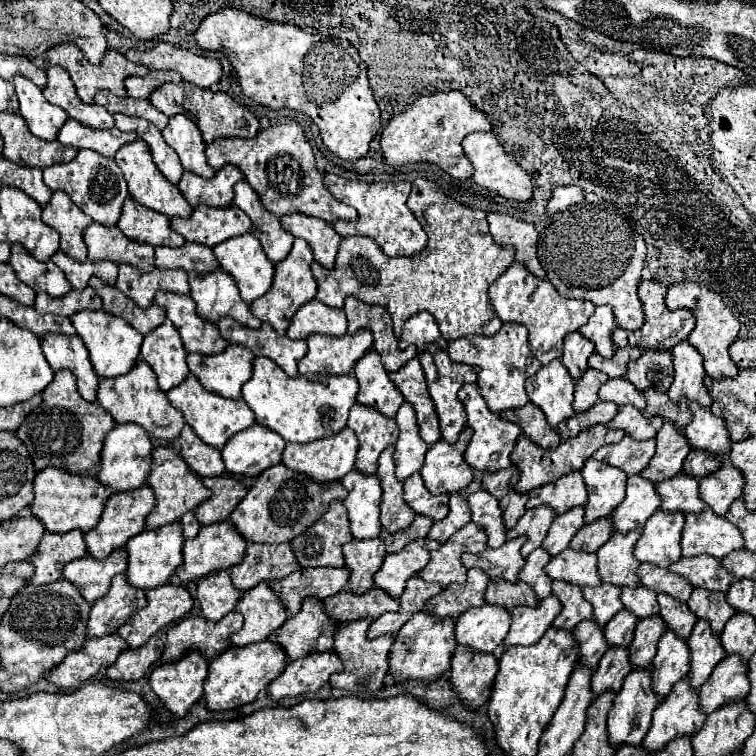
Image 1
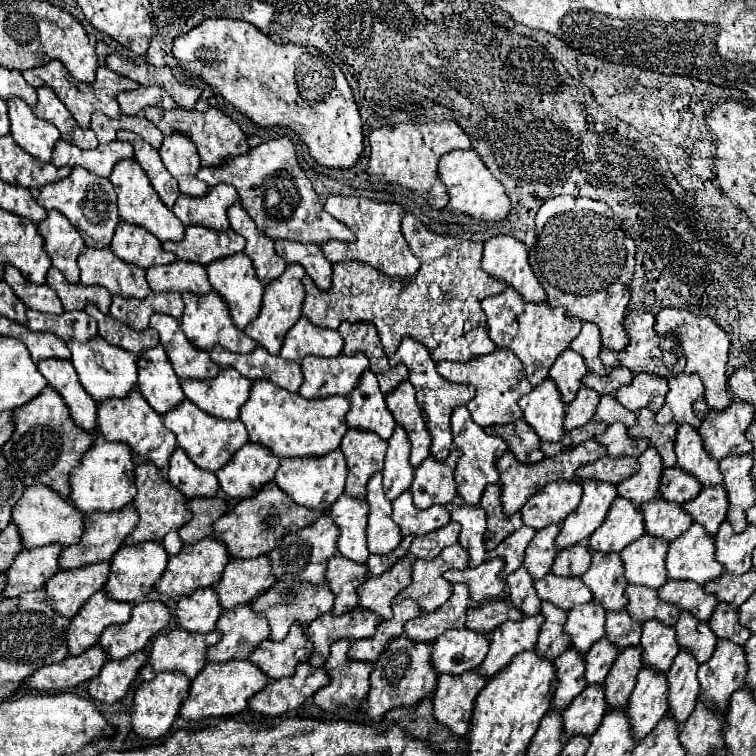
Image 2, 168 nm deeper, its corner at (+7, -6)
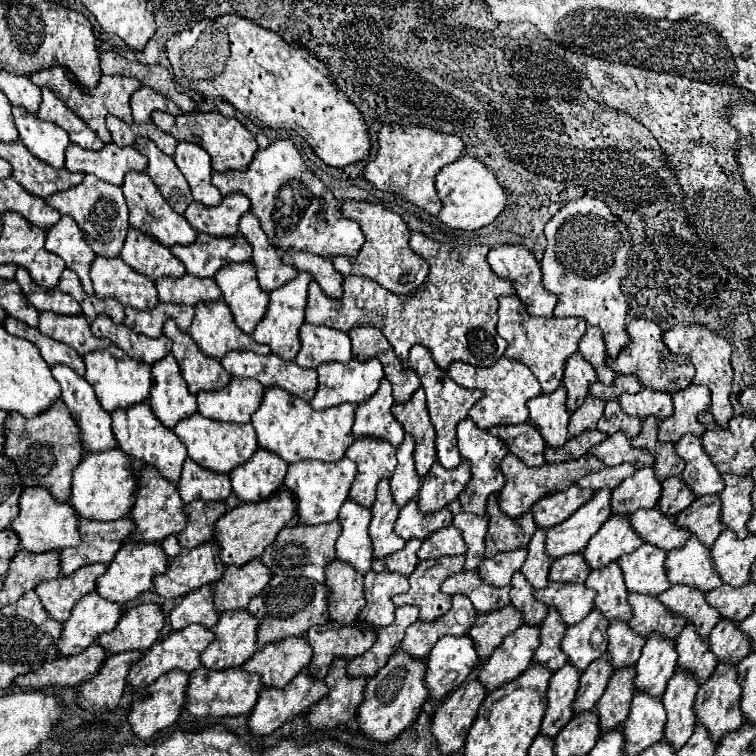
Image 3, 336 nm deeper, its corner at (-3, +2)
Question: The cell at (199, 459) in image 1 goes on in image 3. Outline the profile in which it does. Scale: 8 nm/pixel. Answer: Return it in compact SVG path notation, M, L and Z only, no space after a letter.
M189 458L183 464L183 474L177 484L181 500L185 504L193 500L227 500L231 494L231 482L227 474L215 474L199 464L191 462Z

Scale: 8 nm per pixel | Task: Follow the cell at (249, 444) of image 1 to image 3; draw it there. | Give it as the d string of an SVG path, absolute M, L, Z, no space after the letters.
M257 450L253 458L243 466L237 466L229 478L233 492L241 502L259 502L283 486L285 472L287 462L283 462L283 458L275 458L265 450Z

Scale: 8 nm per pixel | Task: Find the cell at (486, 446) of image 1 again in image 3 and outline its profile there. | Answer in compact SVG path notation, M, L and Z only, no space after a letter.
M469 418L463 420L459 426L457 426L457 446L459 446L459 454L461 458L469 460L471 464L471 480L467 484L467 488L459 494L459 502L461 502L461 508L463 512L469 512L469 514L475 514L475 516L485 516L485 502L491 494L499 492L505 484L505 478L499 470L499 464L501 460L507 456L507 446L503 446L503 442L499 442L499 438L491 436L489 432L485 430L479 430Z

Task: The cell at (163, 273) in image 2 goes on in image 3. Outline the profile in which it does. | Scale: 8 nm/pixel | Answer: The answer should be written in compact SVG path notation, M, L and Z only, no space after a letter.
M185 274L183 278L163 278L163 282L157 282L157 296L165 304L195 306L199 302L219 300L221 292L213 278L191 278Z

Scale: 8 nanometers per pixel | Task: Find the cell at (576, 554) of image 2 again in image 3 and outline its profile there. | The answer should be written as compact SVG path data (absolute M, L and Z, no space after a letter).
M567 554L559 560L553 560L549 570L549 582L583 584L587 576L589 576L589 566L583 560L583 554Z

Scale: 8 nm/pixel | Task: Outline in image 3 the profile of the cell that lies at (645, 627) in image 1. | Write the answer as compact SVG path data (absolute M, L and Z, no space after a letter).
M623 668L617 670L603 696L599 698L595 710L599 714L599 728L601 732L611 732L615 728L619 728L625 718L629 716L629 706L631 706L631 698L635 694L633 688L633 668Z

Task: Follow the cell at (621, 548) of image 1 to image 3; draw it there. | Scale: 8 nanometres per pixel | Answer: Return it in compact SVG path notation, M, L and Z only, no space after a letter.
M611 562L603 570L593 570L585 582L587 588L595 590L595 608L609 620L629 622L631 620L631 606L627 602L627 588L623 582L623 574L619 564Z

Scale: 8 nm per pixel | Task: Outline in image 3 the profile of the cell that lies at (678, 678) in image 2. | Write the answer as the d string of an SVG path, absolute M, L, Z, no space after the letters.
M675 670L661 698L667 710L665 740L675 750L681 750L681 746L687 742L687 738L691 738L695 730L695 720L691 718L691 702L695 702L697 690L699 686L695 686L687 674L679 674L679 670Z

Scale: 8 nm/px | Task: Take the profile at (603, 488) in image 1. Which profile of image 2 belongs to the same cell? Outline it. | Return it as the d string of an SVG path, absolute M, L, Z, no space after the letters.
M583 480L581 486L583 486L581 504L561 524L561 534L557 536L559 550L587 540L603 524L611 508L611 502L617 498L615 484L601 480Z

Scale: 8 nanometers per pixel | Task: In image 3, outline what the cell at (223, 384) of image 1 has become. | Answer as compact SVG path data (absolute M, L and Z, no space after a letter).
M231 378L223 390L215 394L197 394L197 412L217 422L251 422L253 412L259 408L265 390L251 378Z

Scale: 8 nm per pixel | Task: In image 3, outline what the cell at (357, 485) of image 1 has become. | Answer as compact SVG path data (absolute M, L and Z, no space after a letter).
M345 502L339 510L337 522L341 524L341 536L335 544L337 558L355 566L359 574L367 574L371 570L371 540L367 534L367 522L371 520L371 512L357 502Z

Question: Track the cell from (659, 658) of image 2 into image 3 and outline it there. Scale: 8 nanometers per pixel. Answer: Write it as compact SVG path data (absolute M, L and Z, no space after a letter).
M651 634L651 638L647 638L641 658L635 664L633 682L637 692L661 698L669 678L675 672L675 644L663 642L663 638L657 636L659 634Z

